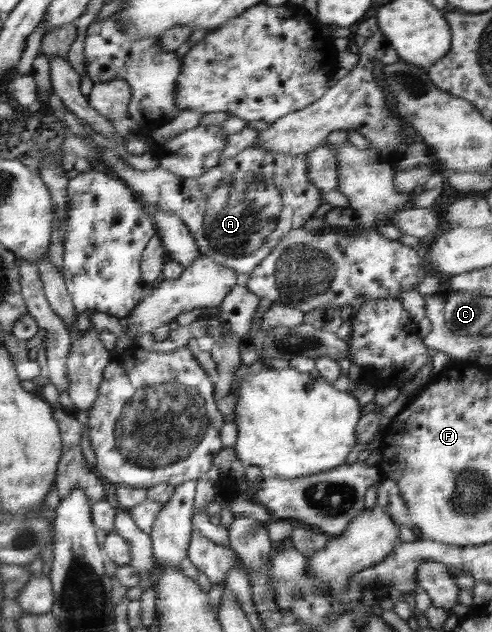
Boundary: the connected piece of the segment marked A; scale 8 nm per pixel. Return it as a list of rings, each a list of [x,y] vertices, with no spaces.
[[[249,146],[235,157],[212,167],[196,178],[182,178],[156,167],[149,171],[136,170],[111,148],[103,148],[100,162],[117,177],[141,193],[151,207],[179,216],[196,239],[202,256],[252,274],[261,261],[289,234],[303,227],[313,211],[321,205],[319,188],[306,173],[306,153],[269,153],[264,147]]]

